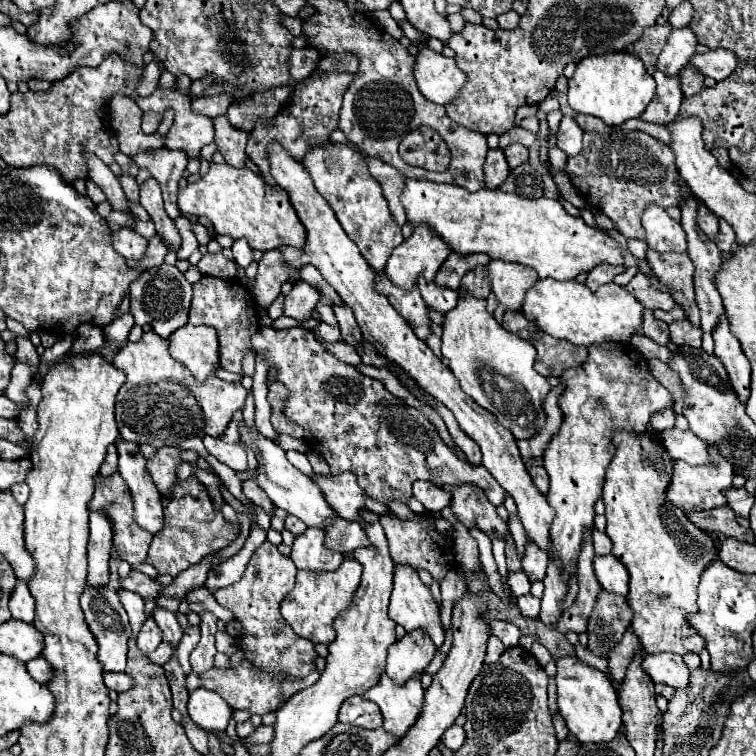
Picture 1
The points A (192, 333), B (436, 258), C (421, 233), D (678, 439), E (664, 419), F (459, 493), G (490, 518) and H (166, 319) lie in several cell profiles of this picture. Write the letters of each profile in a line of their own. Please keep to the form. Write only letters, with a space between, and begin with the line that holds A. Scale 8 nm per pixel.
A
B C
D
E
F G
H

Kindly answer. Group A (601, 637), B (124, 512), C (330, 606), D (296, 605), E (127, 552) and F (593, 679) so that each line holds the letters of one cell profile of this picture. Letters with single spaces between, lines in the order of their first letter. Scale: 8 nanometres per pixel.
A
B E
C D
F

